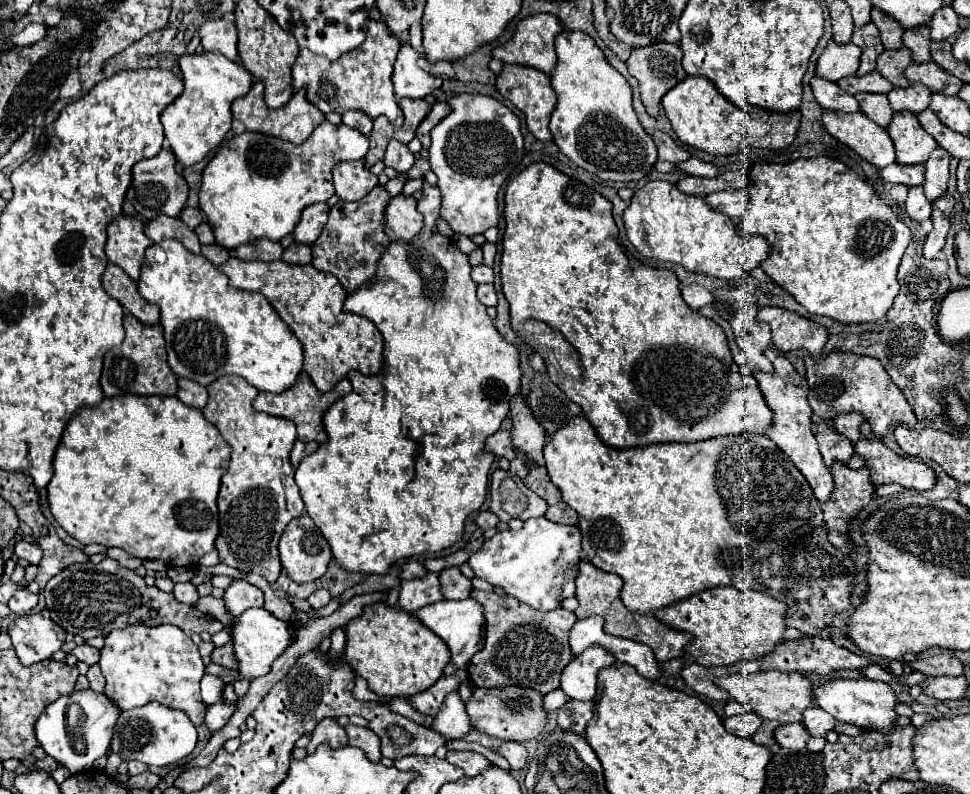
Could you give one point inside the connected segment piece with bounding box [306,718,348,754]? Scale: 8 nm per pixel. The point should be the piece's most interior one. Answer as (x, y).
(328, 730)

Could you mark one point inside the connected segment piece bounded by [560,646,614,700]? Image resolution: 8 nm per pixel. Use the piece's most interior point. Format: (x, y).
(579, 678)

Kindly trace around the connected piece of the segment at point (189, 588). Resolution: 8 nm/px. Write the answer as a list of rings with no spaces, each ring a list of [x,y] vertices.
[[[184,582],[184,584],[176,584],[174,586],[174,598],[178,602],[182,602],[182,604],[194,606],[198,602],[198,592],[196,592],[196,588],[190,582]]]

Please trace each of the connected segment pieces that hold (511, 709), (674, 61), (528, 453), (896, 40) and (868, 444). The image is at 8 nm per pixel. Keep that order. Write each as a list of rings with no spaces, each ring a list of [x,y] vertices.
[[[506,686],[500,690],[474,688],[470,700],[466,702],[466,712],[470,716],[472,726],[478,732],[484,732],[500,740],[516,740],[516,742],[534,740],[544,732],[546,726],[546,712],[542,710],[542,694],[530,688],[518,686]]]
[[[652,44],[652,46],[642,46],[642,48],[634,48],[630,58],[628,58],[628,72],[640,82],[640,98],[642,104],[646,106],[646,112],[650,116],[656,116],[660,110],[660,102],[662,96],[676,86],[680,80],[686,78],[686,72],[680,64],[682,60],[682,50],[676,44]]]
[[[518,394],[512,398],[512,404],[510,404],[510,418],[512,418],[512,444],[514,444],[514,452],[516,452],[516,458],[510,462],[510,472],[520,476],[520,480],[532,490],[536,492],[538,496],[542,496],[548,504],[548,510],[546,510],[546,518],[556,522],[556,524],[570,524],[574,526],[578,522],[578,514],[564,504],[562,496],[560,496],[560,490],[550,482],[548,478],[548,472],[546,472],[546,464],[544,464],[544,454],[542,454],[542,448],[544,448],[544,440],[546,440],[546,434],[544,434],[544,428],[540,428],[540,424],[536,424],[536,418],[532,416],[532,410],[528,408],[526,400]]]
[[[872,8],[872,22],[878,26],[880,38],[886,50],[896,50],[902,46],[904,28],[896,20],[892,20],[892,16],[880,12],[878,8]]]
[[[860,436],[854,450],[866,460],[872,484],[900,484],[918,492],[930,490],[936,484],[934,470],[920,460],[908,460],[888,450],[880,440]]]

